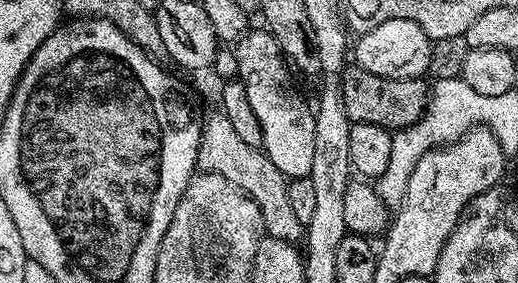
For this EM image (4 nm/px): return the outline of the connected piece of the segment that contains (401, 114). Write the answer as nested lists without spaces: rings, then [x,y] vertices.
[[[357,67],[347,68],[340,77],[342,98],[351,122],[376,123],[391,131],[406,129],[422,117],[426,104],[430,102],[431,86],[426,83],[420,77],[384,79],[380,75],[372,75],[372,71]]]

